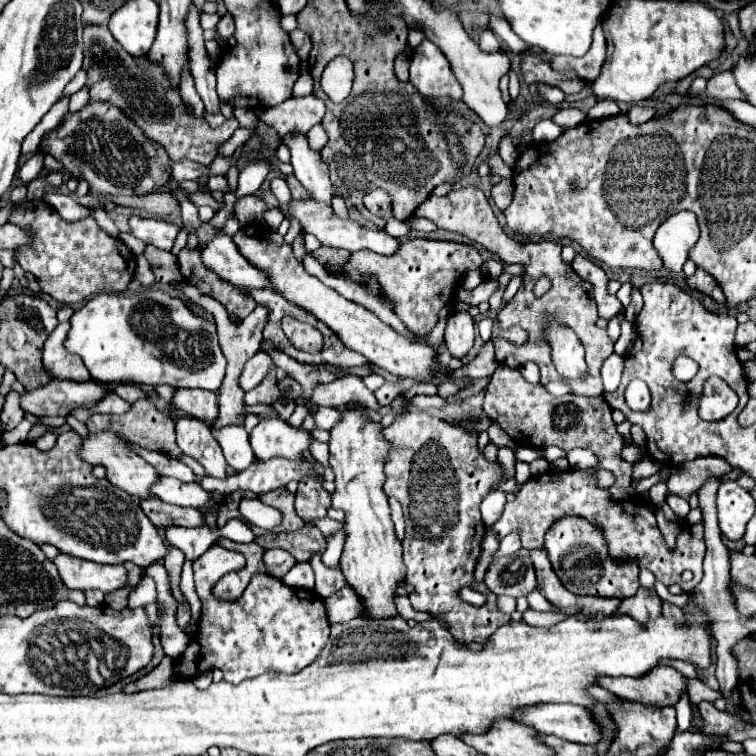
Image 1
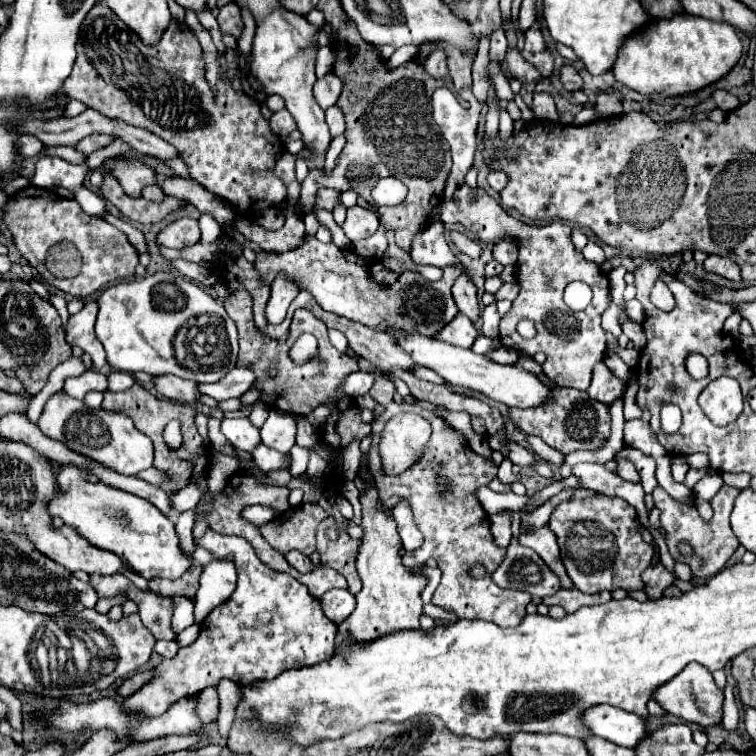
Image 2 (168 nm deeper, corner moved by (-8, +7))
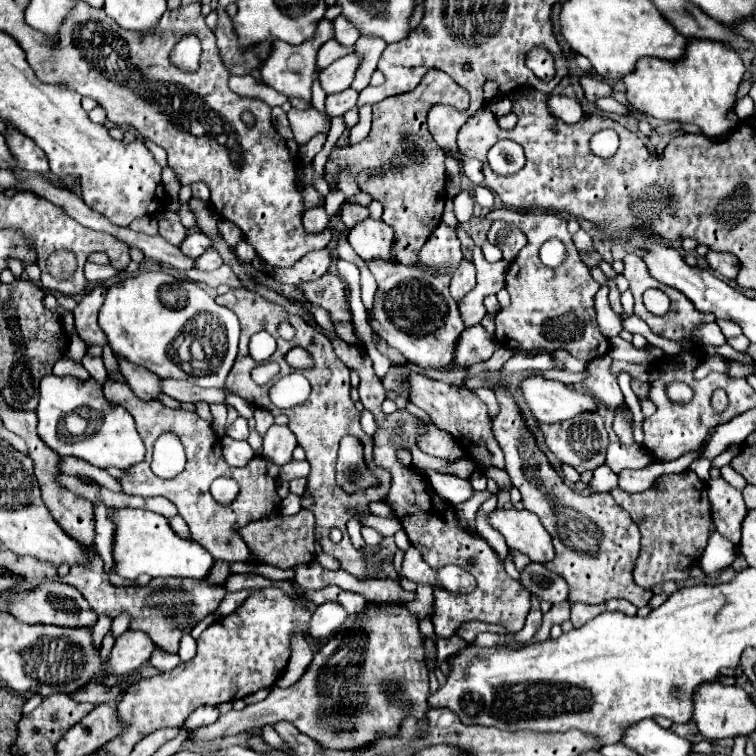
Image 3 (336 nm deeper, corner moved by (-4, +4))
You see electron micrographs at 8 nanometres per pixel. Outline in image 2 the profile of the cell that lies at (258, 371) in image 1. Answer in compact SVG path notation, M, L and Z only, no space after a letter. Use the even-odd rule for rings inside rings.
M234 367L232 371L228 371L220 381L204 385L198 383L198 391L202 395L208 395L216 401L226 401L226 399L234 399L234 397L242 397L254 383L254 373L248 367Z

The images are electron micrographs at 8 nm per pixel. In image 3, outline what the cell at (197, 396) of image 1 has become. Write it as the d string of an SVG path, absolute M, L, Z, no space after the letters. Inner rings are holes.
M118 360L118 362L120 362L120 370L122 370L128 386L132 388L132 392L136 392L138 398L158 400L158 396L160 396L160 376L148 372L146 368L130 364L126 360Z

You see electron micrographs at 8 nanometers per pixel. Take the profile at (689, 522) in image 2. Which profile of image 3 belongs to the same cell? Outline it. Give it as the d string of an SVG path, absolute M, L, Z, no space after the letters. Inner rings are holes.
M716 478L707 484L708 498L712 502L712 520L716 530L734 546L740 542L740 524L746 514L746 504L740 490L732 488L726 480Z

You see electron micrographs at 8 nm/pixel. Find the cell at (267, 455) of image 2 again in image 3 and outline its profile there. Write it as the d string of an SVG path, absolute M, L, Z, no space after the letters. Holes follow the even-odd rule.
M256 408L254 420L256 420L256 432L258 432L260 436L274 424L274 416L272 416L268 410L264 410L264 408Z

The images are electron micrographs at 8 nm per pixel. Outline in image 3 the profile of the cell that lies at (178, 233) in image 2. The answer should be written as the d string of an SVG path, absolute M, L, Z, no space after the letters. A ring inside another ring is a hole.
M192 232L192 234L188 234L188 236L182 240L180 250L182 250L186 256L196 258L196 256L200 256L208 246L212 246L212 242L210 242L210 238L208 238L206 234L202 234L202 232Z

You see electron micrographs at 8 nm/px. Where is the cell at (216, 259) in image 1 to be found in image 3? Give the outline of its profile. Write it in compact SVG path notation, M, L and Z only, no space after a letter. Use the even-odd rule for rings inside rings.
M444 222L432 232L428 242L418 252L418 266L404 266L400 262L370 260L368 270L376 278L378 290L374 306L368 310L368 324L376 336L396 348L408 362L422 368L440 368L452 364L454 344L464 330L458 304L452 300L448 286L452 272L460 266L462 252L456 230Z

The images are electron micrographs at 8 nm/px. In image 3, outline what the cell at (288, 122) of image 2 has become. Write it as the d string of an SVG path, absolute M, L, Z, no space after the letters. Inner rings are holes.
M292 108L288 112L288 120L290 120L290 128L294 132L294 140L298 144L306 144L312 136L316 136L320 132L328 132L328 122L316 108L310 108L310 110Z

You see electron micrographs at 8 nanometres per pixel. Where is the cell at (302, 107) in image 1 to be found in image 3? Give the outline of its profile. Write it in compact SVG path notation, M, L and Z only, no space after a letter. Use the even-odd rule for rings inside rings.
M354 54L342 56L342 58L338 58L336 62L332 62L328 68L324 68L324 70L320 72L322 90L324 90L326 94L338 94L338 92L350 88L358 64L360 64L360 60L358 60L358 56L354 56Z

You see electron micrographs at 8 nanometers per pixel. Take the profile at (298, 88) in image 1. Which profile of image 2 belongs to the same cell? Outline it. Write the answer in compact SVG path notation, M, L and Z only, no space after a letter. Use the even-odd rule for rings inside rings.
M330 45L320 47L320 49L318 49L316 75L318 75L318 77L324 77L324 75L332 69L332 63L334 63L334 53L332 53L332 47L330 47Z

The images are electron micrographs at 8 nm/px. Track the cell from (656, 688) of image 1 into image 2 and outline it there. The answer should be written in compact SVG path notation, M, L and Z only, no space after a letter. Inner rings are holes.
M688 665L682 673L678 673L672 681L668 681L668 685L662 685L660 689L656 689L654 699L672 715L688 721L688 723L696 723L700 727L712 727L718 725L722 721L722 705L724 705L724 691L716 687L714 677L708 669L704 669L702 665Z

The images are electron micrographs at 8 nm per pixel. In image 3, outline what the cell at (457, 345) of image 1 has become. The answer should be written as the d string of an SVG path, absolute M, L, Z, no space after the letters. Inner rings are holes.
M462 260L460 268L458 268L456 274L452 276L450 294L452 294L452 298L458 302L458 300L462 300L474 286L476 286L476 270L474 270L474 264L468 262L468 260Z

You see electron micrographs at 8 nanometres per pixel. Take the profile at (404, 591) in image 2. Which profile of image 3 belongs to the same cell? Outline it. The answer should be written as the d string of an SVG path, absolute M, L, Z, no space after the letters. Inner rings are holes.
M368 602L362 614L362 620L356 620L348 630L340 630L314 654L312 664L296 684L290 688L272 686L266 700L246 706L240 712L230 710L214 724L192 730L186 746L190 742L210 742L220 736L234 736L286 720L326 748L348 750L370 744L376 734L396 734L406 716L424 718L430 686L418 618L404 602ZM386 682L402 684L402 696L384 696Z

